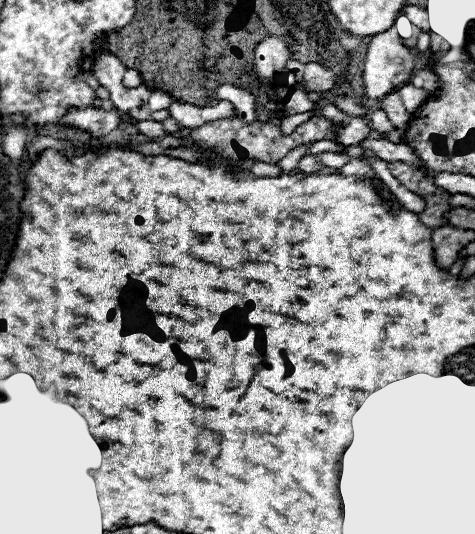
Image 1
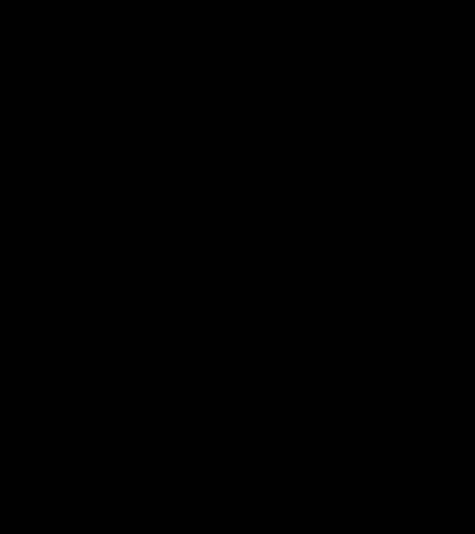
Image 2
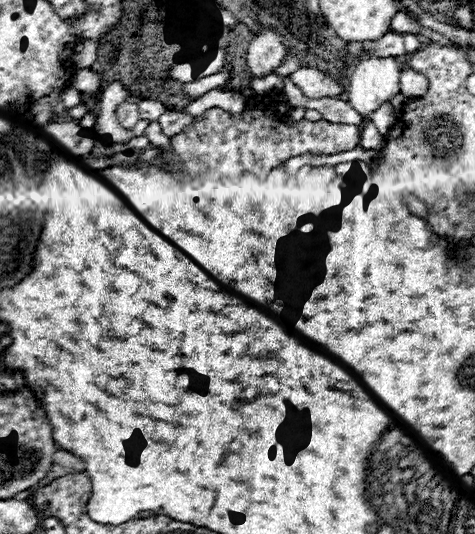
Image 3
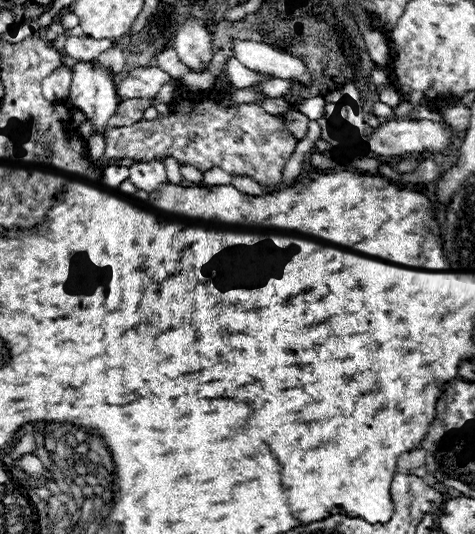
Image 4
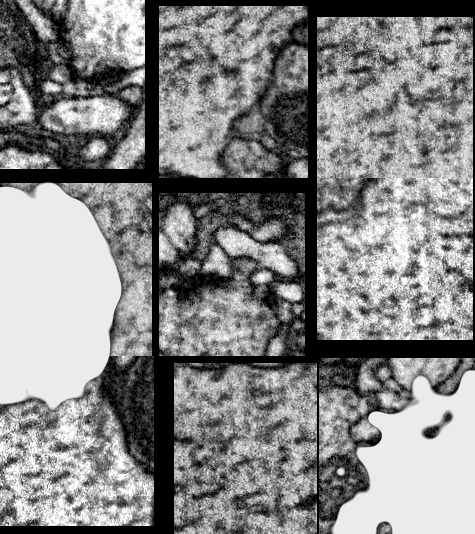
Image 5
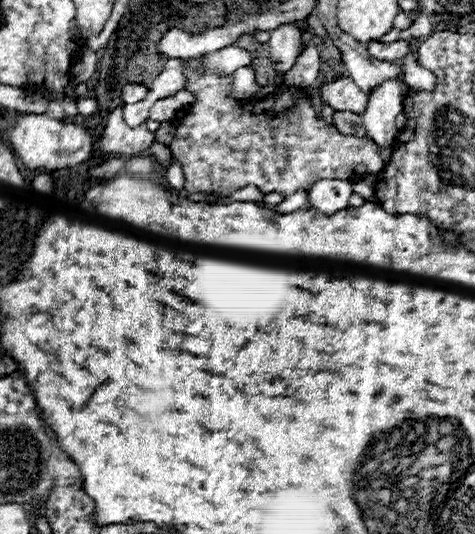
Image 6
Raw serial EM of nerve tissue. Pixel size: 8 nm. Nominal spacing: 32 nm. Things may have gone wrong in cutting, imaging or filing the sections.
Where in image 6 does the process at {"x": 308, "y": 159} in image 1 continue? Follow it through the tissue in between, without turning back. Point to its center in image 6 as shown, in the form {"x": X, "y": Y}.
{"x": 329, "y": 196}

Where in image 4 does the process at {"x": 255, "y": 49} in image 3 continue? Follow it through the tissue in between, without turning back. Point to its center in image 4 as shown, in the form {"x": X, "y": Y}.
{"x": 192, "y": 43}

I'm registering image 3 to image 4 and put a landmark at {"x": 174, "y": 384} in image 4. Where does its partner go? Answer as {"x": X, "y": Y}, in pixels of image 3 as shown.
{"x": 312, "y": 377}

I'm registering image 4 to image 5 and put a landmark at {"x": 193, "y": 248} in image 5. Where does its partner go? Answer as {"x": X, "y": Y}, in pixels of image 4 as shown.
{"x": 204, "y": 60}

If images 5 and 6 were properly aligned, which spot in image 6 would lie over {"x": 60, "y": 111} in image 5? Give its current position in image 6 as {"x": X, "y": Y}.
{"x": 80, "y": 136}

